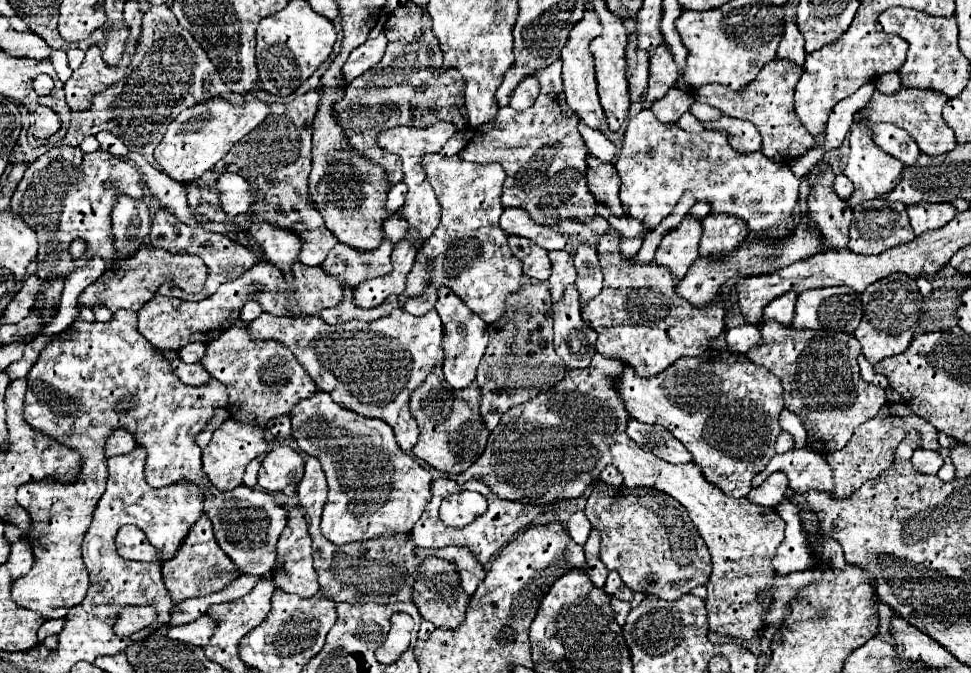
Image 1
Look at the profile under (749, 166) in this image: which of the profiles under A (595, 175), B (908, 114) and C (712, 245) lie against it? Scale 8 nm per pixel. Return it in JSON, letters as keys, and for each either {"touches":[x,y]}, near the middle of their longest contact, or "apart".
{"A":{"touches":[619,188]},"B":"apart","C":{"touches":[735,216]}}

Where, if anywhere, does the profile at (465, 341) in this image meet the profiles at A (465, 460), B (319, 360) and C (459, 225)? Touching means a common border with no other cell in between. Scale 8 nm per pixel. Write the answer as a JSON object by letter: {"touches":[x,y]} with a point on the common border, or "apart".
{"A":{"touches":[451,385]},"B":{"touches":[442,334]},"C":{"touches":[463,302]}}

